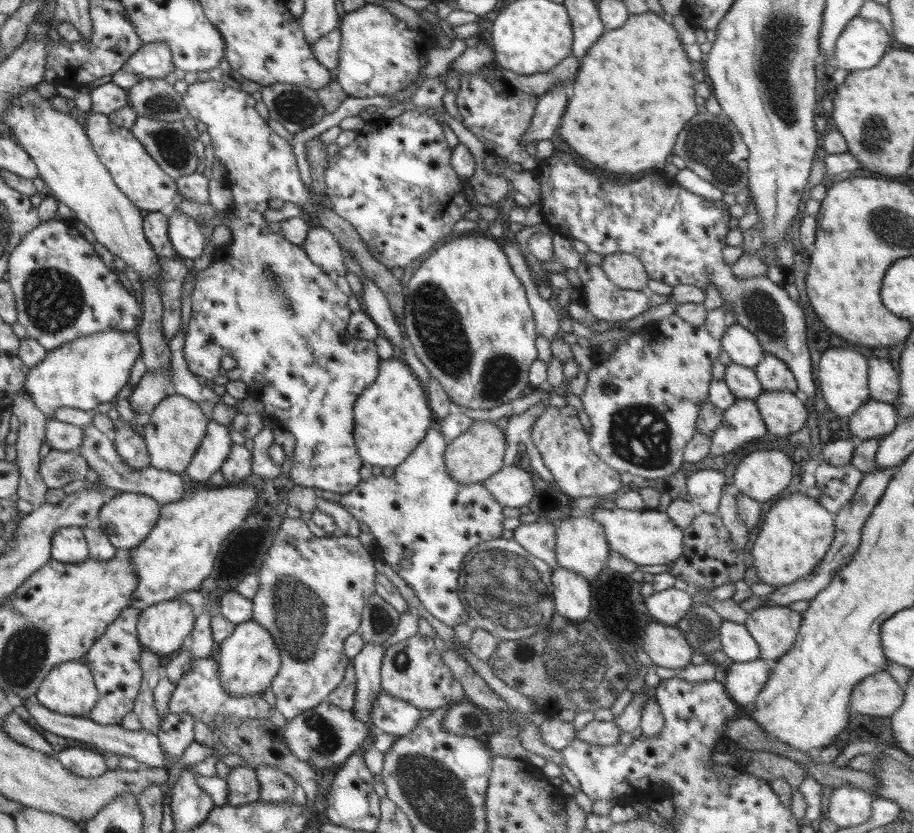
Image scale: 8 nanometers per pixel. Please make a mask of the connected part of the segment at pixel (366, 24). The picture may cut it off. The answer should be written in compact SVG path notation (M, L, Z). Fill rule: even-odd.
M366 4L347 13L338 29L342 44L333 79L344 89L347 97L393 96L411 84L428 64L422 60L422 52L430 48L430 44L422 42L423 34L408 28L381 5Z

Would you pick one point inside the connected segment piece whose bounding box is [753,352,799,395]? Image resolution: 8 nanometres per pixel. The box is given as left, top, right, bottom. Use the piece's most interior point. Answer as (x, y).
(774, 375)

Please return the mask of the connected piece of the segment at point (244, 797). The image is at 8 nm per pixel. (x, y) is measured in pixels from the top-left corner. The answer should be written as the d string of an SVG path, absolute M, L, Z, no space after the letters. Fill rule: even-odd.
M242 765L232 767L226 782L228 805L240 806L259 800L261 786L253 768Z

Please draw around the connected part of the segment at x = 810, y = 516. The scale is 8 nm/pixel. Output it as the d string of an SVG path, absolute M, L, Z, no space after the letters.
M793 493L780 498L764 516L764 528L760 528L751 551L762 584L776 588L810 575L834 540L834 520L814 497Z

